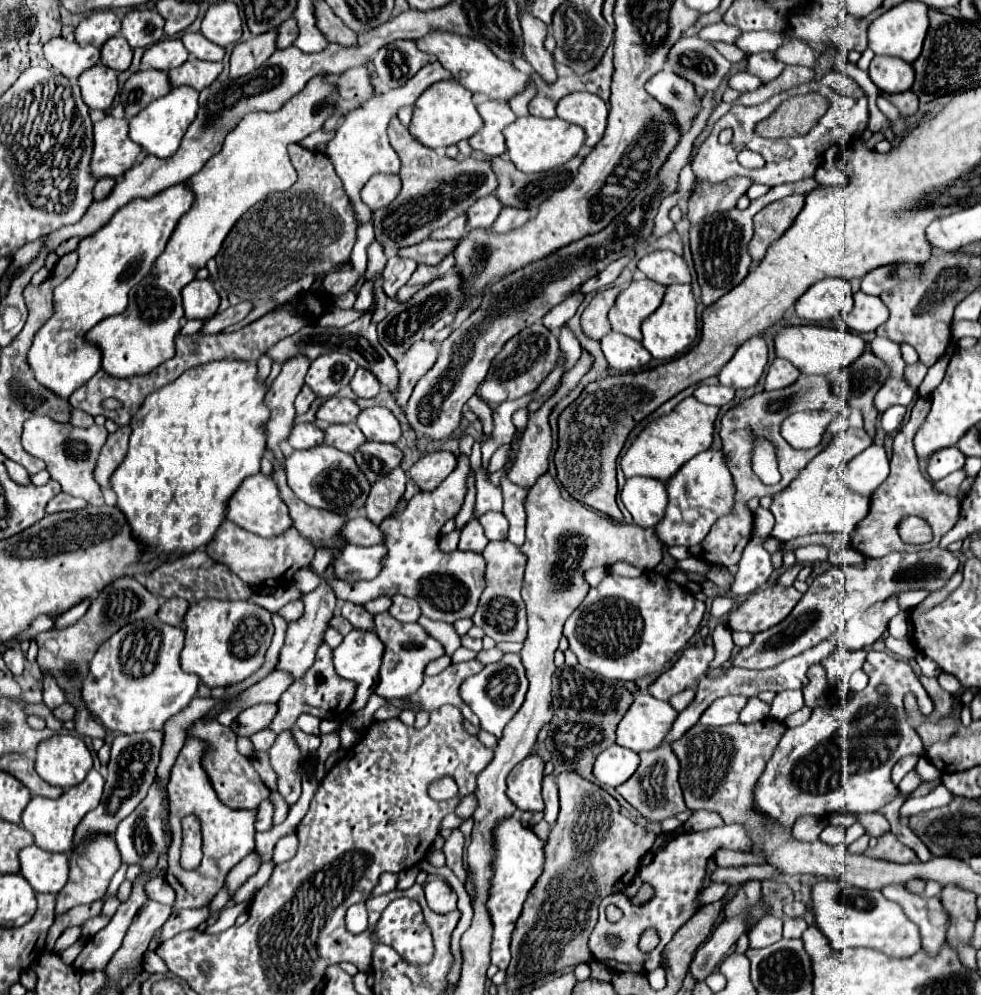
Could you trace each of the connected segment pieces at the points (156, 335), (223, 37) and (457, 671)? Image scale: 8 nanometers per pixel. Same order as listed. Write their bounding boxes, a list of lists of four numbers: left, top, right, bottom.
[[85,75,339,379],[201,1,241,47],[407,659,483,725]]

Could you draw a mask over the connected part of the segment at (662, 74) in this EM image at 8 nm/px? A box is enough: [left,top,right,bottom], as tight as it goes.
[645,69,701,127]

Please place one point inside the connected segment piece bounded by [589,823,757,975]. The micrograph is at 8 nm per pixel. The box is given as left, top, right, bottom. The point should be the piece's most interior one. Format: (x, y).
(677, 873)

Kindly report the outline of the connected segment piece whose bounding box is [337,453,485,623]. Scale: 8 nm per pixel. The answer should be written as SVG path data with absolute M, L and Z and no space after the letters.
M459 455L457 467L447 475L447 479L431 493L419 491L407 507L387 517L379 529L383 533L383 545L387 547L387 555L383 557L381 573L371 581L359 581L355 585L343 585L337 581L337 599L339 601L355 601L369 603L377 597L391 597L395 593L417 599L421 613L433 621L455 623L457 619L471 617L477 609L479 595L483 591L483 573L485 561L479 553L473 551L451 551L445 553L439 549L439 533L449 517L453 517L465 499L467 487L465 477L469 471L469 457Z

